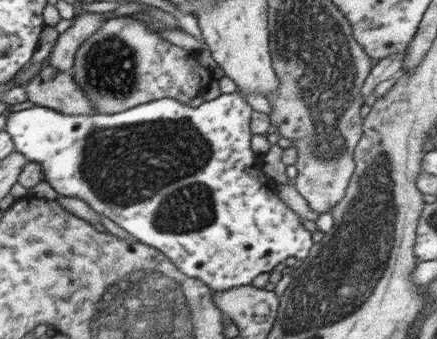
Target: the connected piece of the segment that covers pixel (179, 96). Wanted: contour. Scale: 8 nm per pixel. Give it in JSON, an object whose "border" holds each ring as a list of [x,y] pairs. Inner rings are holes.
{"border":[[[108,16],[96,32],[90,34],[76,50],[74,66],[69,73],[80,90],[88,96],[88,100],[92,100],[90,104],[97,114],[124,113],[124,110],[132,106],[143,105],[160,98],[173,98],[176,102],[187,105],[194,96],[202,95],[214,79],[212,72],[198,66],[198,62],[190,58],[186,50],[172,46],[170,42],[149,30],[144,23],[129,16]]]}

